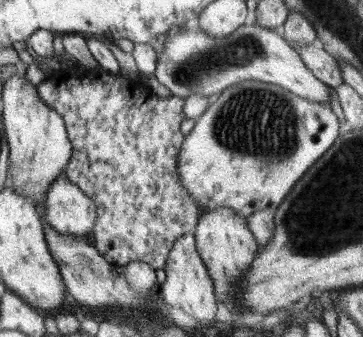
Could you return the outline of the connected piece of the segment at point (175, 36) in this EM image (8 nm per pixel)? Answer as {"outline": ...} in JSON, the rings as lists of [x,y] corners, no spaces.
{"outline":[[[190,24],[186,30],[168,32],[168,38],[166,38],[164,46],[157,53],[156,72],[154,76],[160,84],[164,84],[170,90],[172,95],[182,98],[195,93],[209,97],[212,94],[222,92],[225,87],[230,87],[230,85],[246,80],[256,80],[281,86],[302,98],[308,98],[310,102],[329,104],[333,89],[322,82],[322,80],[319,80],[306,67],[300,53],[283,37],[281,31],[264,28],[256,24],[239,26],[232,34],[221,39],[208,36],[202,28],[195,24]]]}

